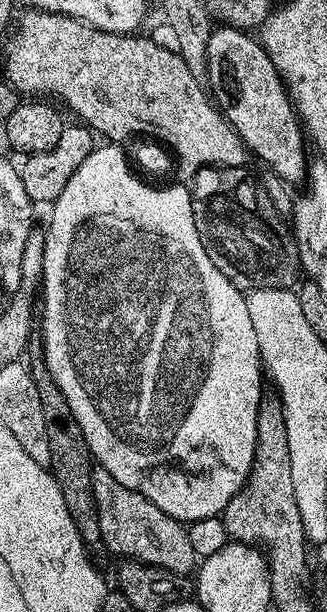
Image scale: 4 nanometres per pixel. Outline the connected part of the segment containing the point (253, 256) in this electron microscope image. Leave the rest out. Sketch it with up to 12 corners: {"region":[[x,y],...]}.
{"region":[[203,167],[209,261],[244,293],[300,282],[299,247],[247,167]]}

